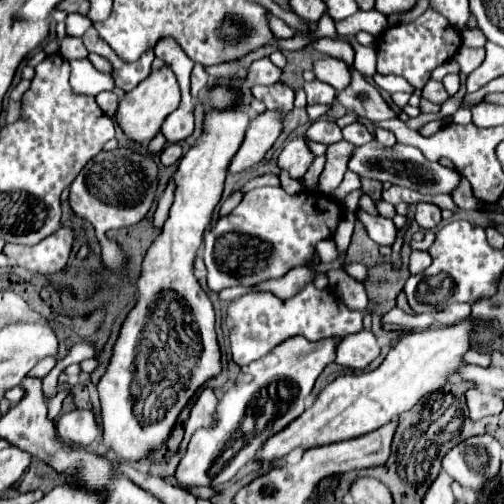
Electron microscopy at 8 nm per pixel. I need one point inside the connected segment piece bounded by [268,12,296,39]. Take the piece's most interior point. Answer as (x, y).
(280, 29)

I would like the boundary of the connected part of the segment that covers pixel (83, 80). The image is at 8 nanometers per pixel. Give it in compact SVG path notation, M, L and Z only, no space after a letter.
M72 59L70 61L72 67L72 77L70 77L70 85L74 89L74 93L84 93L84 95L98 95L104 89L112 89L112 77L106 73L100 73L90 59Z

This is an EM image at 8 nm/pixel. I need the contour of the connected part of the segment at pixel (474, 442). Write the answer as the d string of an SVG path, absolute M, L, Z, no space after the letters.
M470 437L446 453L442 459L442 469L460 485L480 493L484 483L498 475L502 463L500 453L502 447L494 437Z

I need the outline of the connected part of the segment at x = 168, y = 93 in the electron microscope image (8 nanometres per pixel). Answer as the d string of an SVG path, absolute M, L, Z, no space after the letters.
M164 65L160 69L154 69L148 79L144 79L138 87L134 87L132 91L128 91L124 95L124 99L120 101L116 117L118 117L120 127L124 129L124 133L130 139L134 139L136 143L148 143L160 131L164 119L174 109L178 109L178 105L180 105L180 85L176 81L172 67Z

